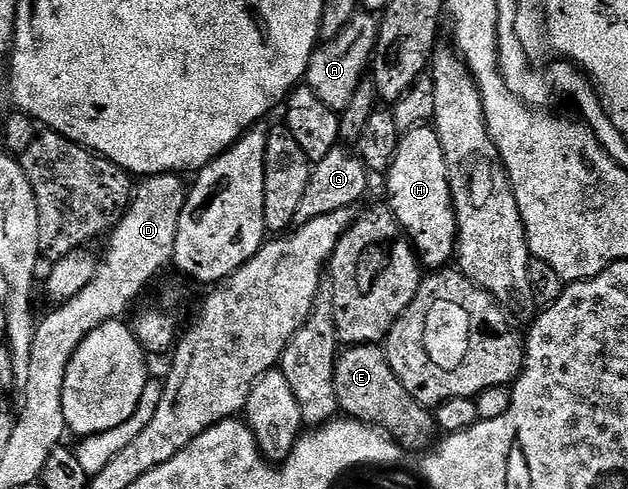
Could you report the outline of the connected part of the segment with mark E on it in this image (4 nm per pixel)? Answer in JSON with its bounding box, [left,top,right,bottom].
[334,344,436,450]

